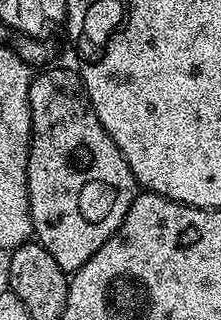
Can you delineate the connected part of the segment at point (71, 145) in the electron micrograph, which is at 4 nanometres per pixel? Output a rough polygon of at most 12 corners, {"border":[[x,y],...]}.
{"border":[[74,69],[29,88],[31,229],[74,272],[137,183]]}

